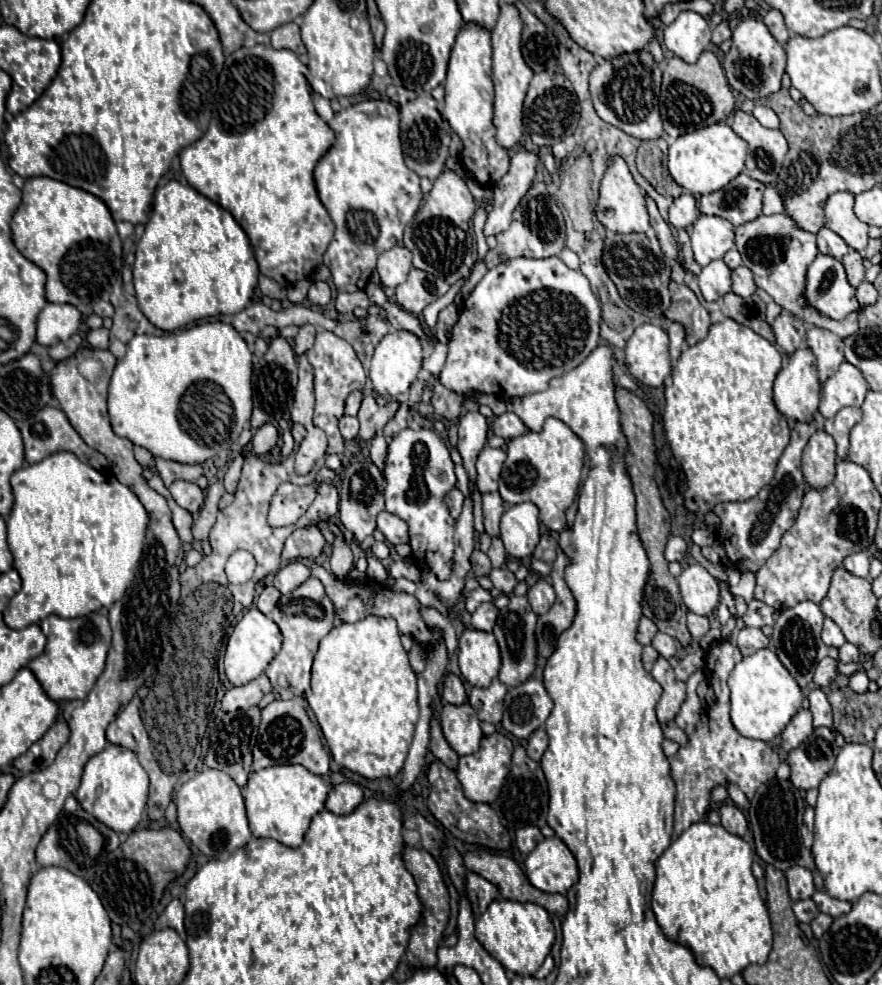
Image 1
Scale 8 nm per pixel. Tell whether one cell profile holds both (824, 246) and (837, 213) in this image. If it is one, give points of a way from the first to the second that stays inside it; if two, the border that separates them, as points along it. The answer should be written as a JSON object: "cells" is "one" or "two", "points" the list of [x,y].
{"cells":"two","points":[[825,225],[830,230],[836,232],[851,249]]}

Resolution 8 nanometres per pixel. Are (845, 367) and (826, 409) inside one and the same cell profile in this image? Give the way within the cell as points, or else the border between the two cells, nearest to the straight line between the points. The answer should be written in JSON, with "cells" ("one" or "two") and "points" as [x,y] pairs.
{"cells":"one","points":[[830,401]]}

